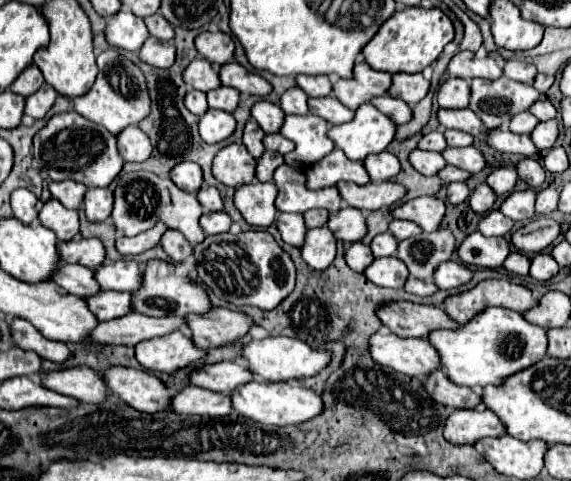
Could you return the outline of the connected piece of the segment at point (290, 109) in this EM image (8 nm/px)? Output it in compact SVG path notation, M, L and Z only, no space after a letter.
M290 88L280 96L280 108L284 110L284 114L306 114L308 112L306 100L308 96L300 88Z

